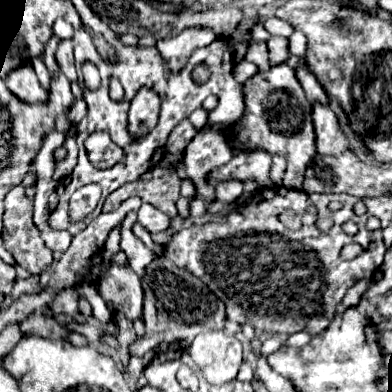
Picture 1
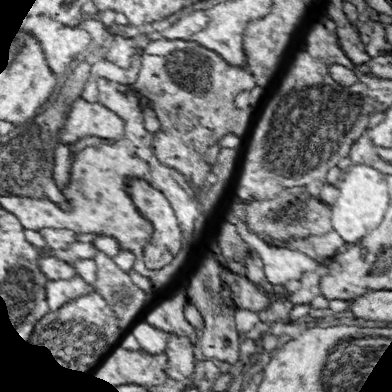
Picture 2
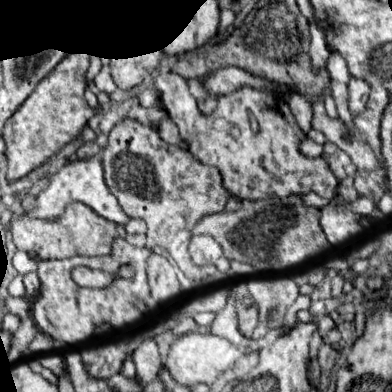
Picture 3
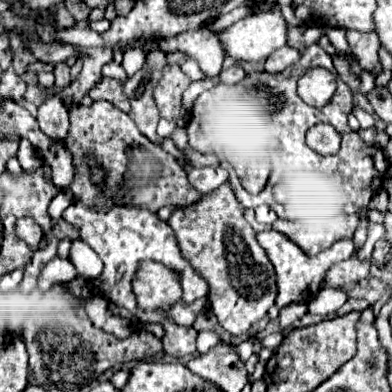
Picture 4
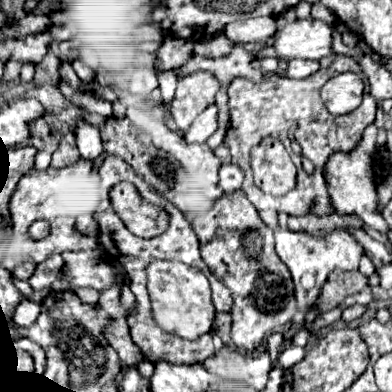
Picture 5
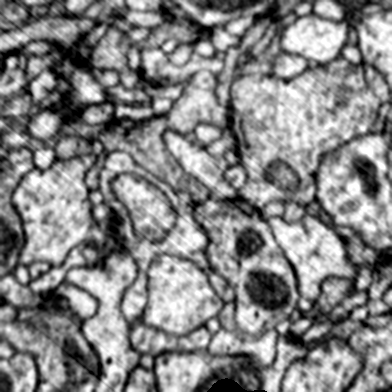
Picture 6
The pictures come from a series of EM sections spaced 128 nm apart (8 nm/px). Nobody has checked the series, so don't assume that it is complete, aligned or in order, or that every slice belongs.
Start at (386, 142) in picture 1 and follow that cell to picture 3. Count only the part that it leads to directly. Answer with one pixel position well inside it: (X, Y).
(54, 114)

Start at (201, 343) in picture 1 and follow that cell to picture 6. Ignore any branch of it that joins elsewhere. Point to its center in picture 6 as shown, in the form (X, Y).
(318, 40)

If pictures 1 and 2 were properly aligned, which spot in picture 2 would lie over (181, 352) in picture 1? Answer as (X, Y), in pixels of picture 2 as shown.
(333, 252)

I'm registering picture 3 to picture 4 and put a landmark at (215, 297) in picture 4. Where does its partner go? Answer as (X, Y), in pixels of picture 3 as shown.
(161, 147)

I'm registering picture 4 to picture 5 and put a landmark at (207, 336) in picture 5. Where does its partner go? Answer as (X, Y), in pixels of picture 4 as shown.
(187, 325)

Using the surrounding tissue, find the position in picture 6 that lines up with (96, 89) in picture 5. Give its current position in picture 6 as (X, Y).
(95, 89)

